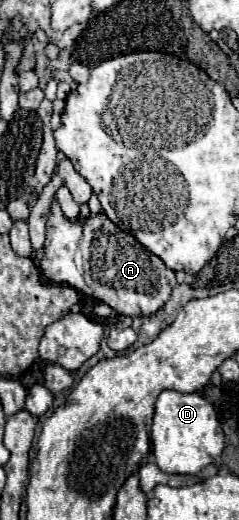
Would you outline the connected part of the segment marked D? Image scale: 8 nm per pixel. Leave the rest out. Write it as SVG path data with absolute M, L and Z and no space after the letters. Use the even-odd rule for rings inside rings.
M163 390L155 404L151 444L153 444L155 464L163 472L197 474L201 468L209 466L211 460L215 460L223 452L223 430L219 426L213 406L201 394Z

